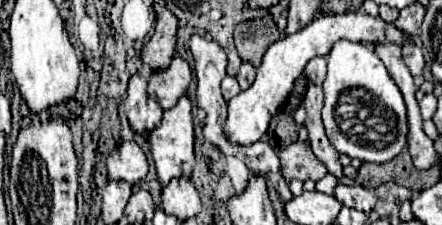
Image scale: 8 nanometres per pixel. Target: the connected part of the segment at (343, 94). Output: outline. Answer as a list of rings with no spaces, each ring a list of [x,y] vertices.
[[[338,40],[328,54],[328,76],[324,80],[322,120],[332,146],[362,162],[388,162],[406,144],[406,106],[386,66],[366,44]]]

